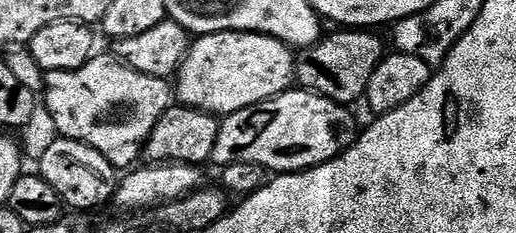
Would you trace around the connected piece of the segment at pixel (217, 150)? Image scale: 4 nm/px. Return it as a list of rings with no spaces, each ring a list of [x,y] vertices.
[[[292,87],[268,101],[226,114],[219,122],[210,164],[222,167],[249,163],[275,175],[300,173],[302,169],[323,165],[346,151],[358,138],[361,125],[355,122],[351,112],[348,106],[338,105],[320,93]]]

